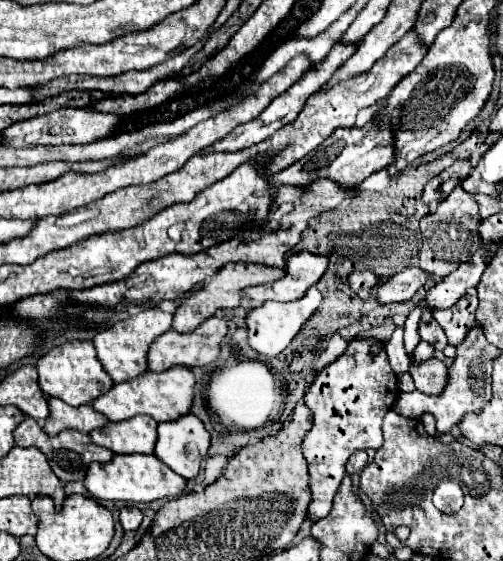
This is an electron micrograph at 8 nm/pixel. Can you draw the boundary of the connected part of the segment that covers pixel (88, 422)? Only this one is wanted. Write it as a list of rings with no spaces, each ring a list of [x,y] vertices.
[[[48,398],[48,406],[50,406],[50,416],[44,422],[44,432],[48,436],[56,436],[66,428],[74,428],[78,432],[88,434],[96,428],[102,428],[108,422],[108,418],[96,412],[90,404],[68,406],[60,398]]]

